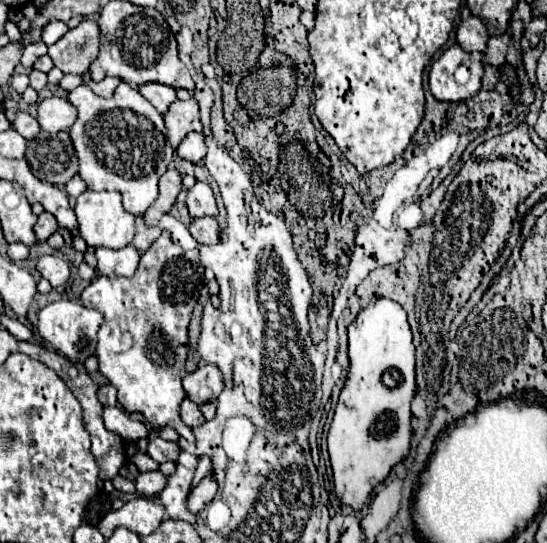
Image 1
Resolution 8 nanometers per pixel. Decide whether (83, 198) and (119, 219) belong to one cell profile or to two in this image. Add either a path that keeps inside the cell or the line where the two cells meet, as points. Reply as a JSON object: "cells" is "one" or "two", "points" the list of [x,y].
{"cells":"one","points":[[83,207]]}

